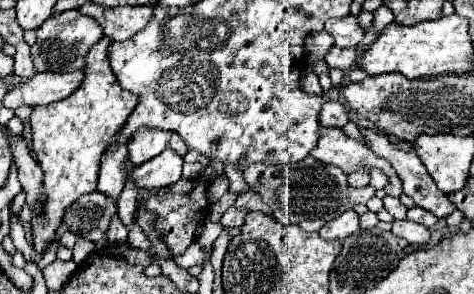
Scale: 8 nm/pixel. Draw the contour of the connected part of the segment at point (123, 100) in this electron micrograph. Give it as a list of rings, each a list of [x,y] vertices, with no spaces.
[[[103,37],[97,45],[93,45],[87,55],[85,81],[73,95],[53,105],[35,107],[31,113],[33,151],[37,155],[39,167],[43,169],[41,207],[33,211],[31,217],[33,247],[39,255],[55,241],[55,233],[69,205],[73,205],[81,195],[93,193],[97,189],[101,157],[117,139],[121,127],[129,119],[129,113],[133,113],[137,105],[135,93],[121,89],[109,67],[109,43],[111,39]]]

